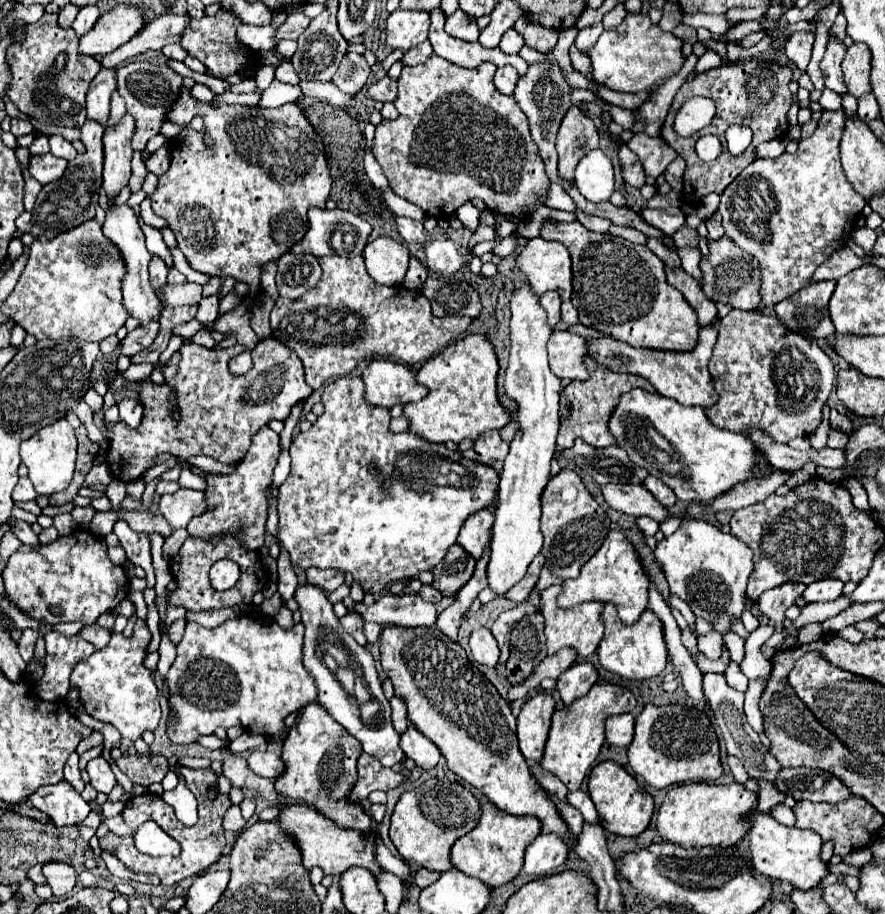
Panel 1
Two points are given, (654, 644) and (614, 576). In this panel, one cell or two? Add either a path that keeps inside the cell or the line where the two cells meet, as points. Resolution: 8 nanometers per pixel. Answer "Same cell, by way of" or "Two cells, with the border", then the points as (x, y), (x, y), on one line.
Two cells, with the border (604, 604), (608, 602), (615, 604), (616, 612), (625, 625), (634, 625), (648, 608)

